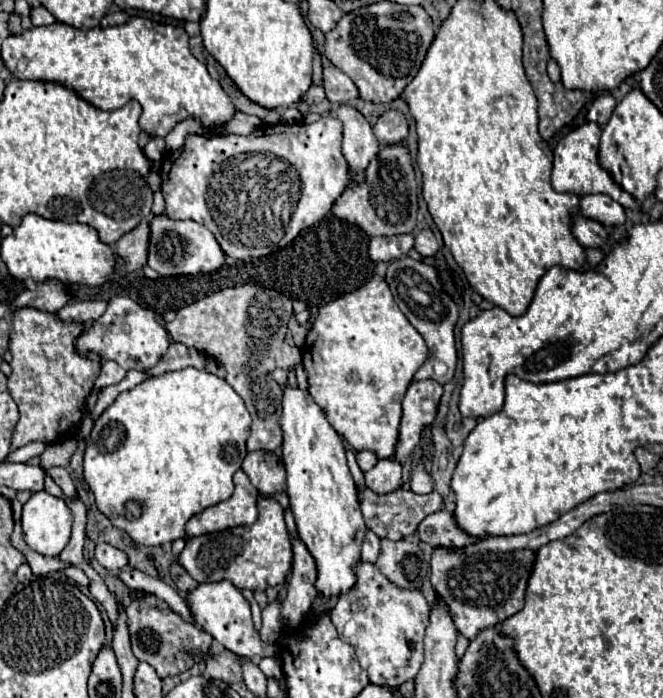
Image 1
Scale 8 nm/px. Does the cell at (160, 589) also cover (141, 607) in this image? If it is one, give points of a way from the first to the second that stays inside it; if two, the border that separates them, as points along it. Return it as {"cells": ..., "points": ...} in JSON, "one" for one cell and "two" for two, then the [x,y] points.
{"cells":"two","points":[[141,594],[155,594],[158,598],[164,600],[174,612],[181,614],[182,618],[194,623]]}

